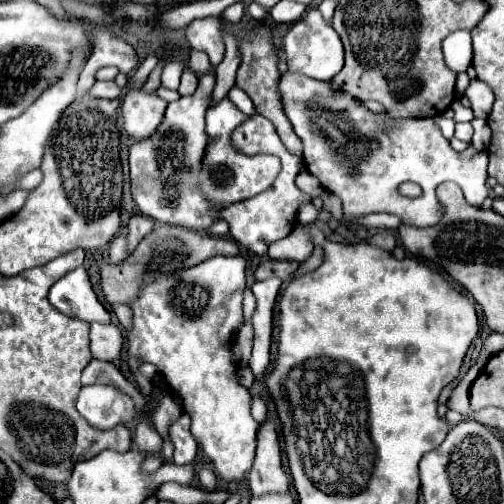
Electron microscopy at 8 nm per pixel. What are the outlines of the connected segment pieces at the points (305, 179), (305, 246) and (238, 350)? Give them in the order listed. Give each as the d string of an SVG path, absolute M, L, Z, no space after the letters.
M303 170L303 172L297 176L295 184L297 184L297 188L299 188L301 192L309 194L311 198L317 198L317 196L321 196L321 194L323 194L323 186L321 186L321 184L319 184L319 180L317 180L317 178L313 178L307 170Z
M293 232L287 238L281 238L279 242L273 242L269 246L269 258L277 260L295 260L305 262L313 252L313 242L303 232Z
M245 322L235 338L235 348L233 348L233 358L237 364L241 362L241 366L245 366L245 360L249 360L251 342L253 342L253 326L251 322Z

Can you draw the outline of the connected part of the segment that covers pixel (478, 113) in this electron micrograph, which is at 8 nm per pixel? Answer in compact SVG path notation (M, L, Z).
M471 80L469 88L465 90L465 96L471 102L475 118L487 118L493 106L493 92L491 88L481 80Z

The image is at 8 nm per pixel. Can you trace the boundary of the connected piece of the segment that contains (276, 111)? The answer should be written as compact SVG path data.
M259 28L257 32L251 32L251 34L243 36L241 38L241 56L243 56L243 62L241 62L239 72L237 72L237 86L249 94L249 98L253 100L255 112L269 118L275 124L283 146L291 154L301 156L303 154L303 144L301 144L299 136L293 132L287 116L281 112L281 100L279 100L279 92L277 92L277 80L279 80L281 74L277 70L277 50L275 50L271 32L267 28Z

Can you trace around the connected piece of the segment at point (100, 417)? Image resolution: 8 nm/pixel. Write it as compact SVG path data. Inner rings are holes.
M105 384L83 386L75 406L79 414L99 430L109 430L117 424L125 424L137 414L135 402L129 394Z

